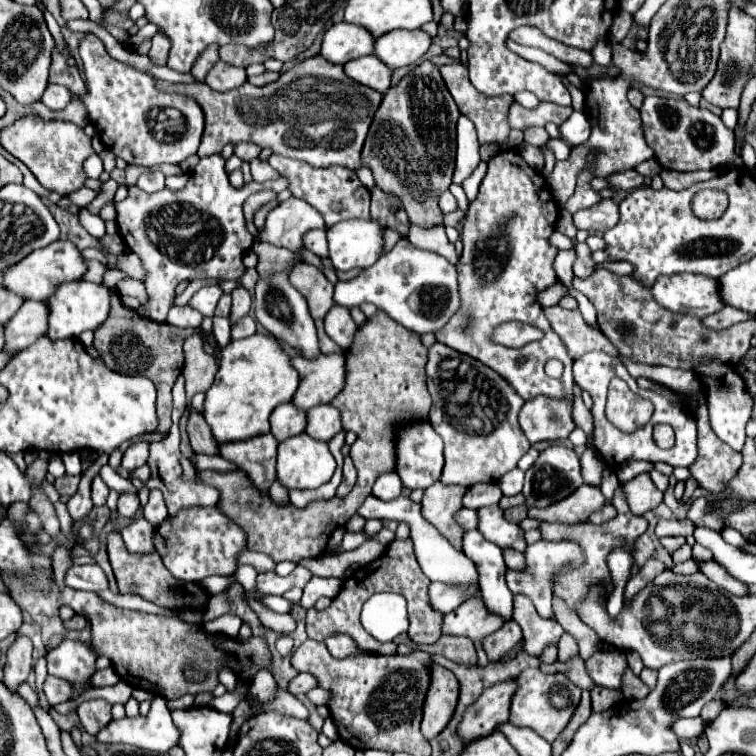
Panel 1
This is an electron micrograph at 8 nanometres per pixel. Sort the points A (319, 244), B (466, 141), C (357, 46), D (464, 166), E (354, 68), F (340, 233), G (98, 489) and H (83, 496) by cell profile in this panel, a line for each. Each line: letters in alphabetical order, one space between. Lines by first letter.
A
B D
C
E
F
G
H

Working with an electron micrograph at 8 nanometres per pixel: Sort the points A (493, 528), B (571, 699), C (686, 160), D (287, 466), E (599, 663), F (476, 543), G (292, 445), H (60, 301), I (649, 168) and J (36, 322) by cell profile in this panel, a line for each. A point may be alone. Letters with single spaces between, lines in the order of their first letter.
A
B
C
D G
E
F
H
I
J

